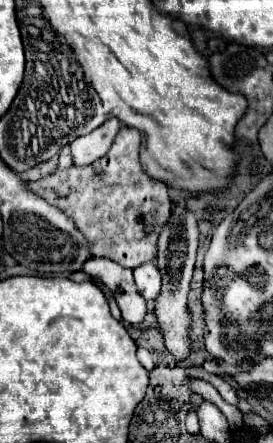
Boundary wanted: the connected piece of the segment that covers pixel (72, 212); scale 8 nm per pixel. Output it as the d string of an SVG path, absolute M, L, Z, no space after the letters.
M120 127L110 151L92 165L56 171L40 181L24 181L28 191L40 195L74 221L88 241L90 255L108 257L128 269L136 269L156 257L160 231L172 211L168 187L152 181L140 167L140 139L136 129Z

